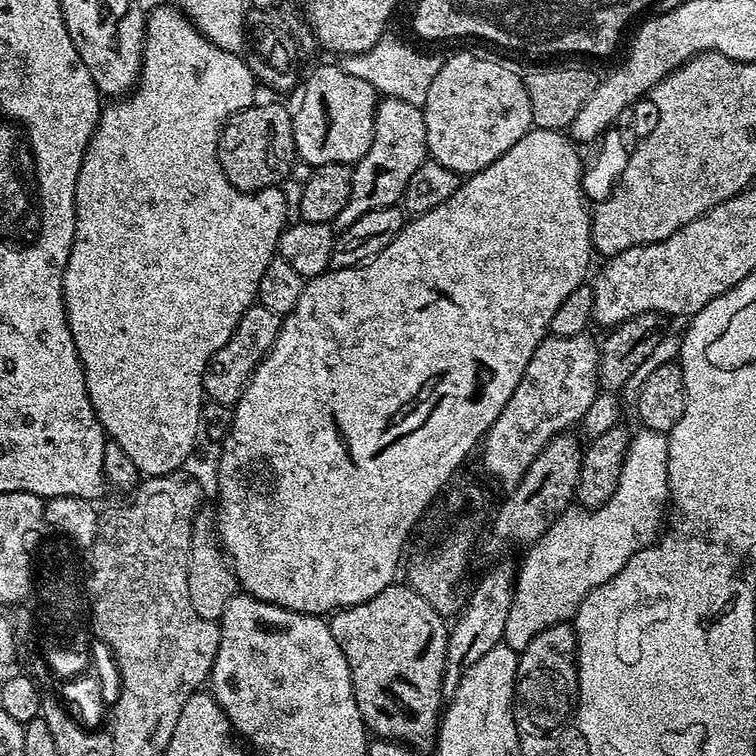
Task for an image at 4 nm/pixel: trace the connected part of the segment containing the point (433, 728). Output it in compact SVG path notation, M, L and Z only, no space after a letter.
M393 582L389 588L382 590L382 594L374 594L374 598L370 598L358 606L342 608L331 613L328 620L328 629L334 634L334 642L338 642L338 650L342 650L342 654L346 658L346 666L350 666L350 682L354 690L354 702L358 702L358 714L362 714L364 727L373 737L382 740L397 740L400 744L407 744L409 748L415 748L417 753L420 754L424 754L427 748L429 751L435 745L436 737L440 730L442 709L446 704L444 667L446 666L449 625L447 623L444 624L444 620L445 617L441 612L434 610L434 606L430 606L430 602L426 602L426 598L422 598L422 594L418 594L404 582Z

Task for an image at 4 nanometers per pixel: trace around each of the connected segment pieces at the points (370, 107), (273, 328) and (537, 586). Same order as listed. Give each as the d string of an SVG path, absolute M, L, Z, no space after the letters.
M320 64L303 81L300 105L292 112L296 155L313 168L327 164L355 165L374 138L378 94L370 82L348 74L339 64Z
M259 302L248 308L246 314L242 314L238 326L234 326L234 334L230 334L226 346L222 346L222 350L210 358L208 369L204 371L204 395L211 403L213 400L216 404L235 406L252 377L252 371L274 346L276 336L280 333L280 322L281 317L270 314L270 310L263 308Z
M640 430L637 436L635 433L631 437L622 474L612 497L601 508L589 510L583 506L570 506L554 521L550 530L546 530L546 534L542 534L542 538L538 538L538 542L531 544L525 551L528 553L524 561L521 559L518 564L516 593L510 606L510 615L506 618L503 643L519 654L526 650L526 646L530 646L530 638L542 634L542 630L571 621L590 590L610 582L610 578L614 578L614 574L618 574L618 570L622 570L622 566L626 566L634 554L656 543L661 531L660 515L664 512L664 503L667 505L669 500L668 437L663 432Z

